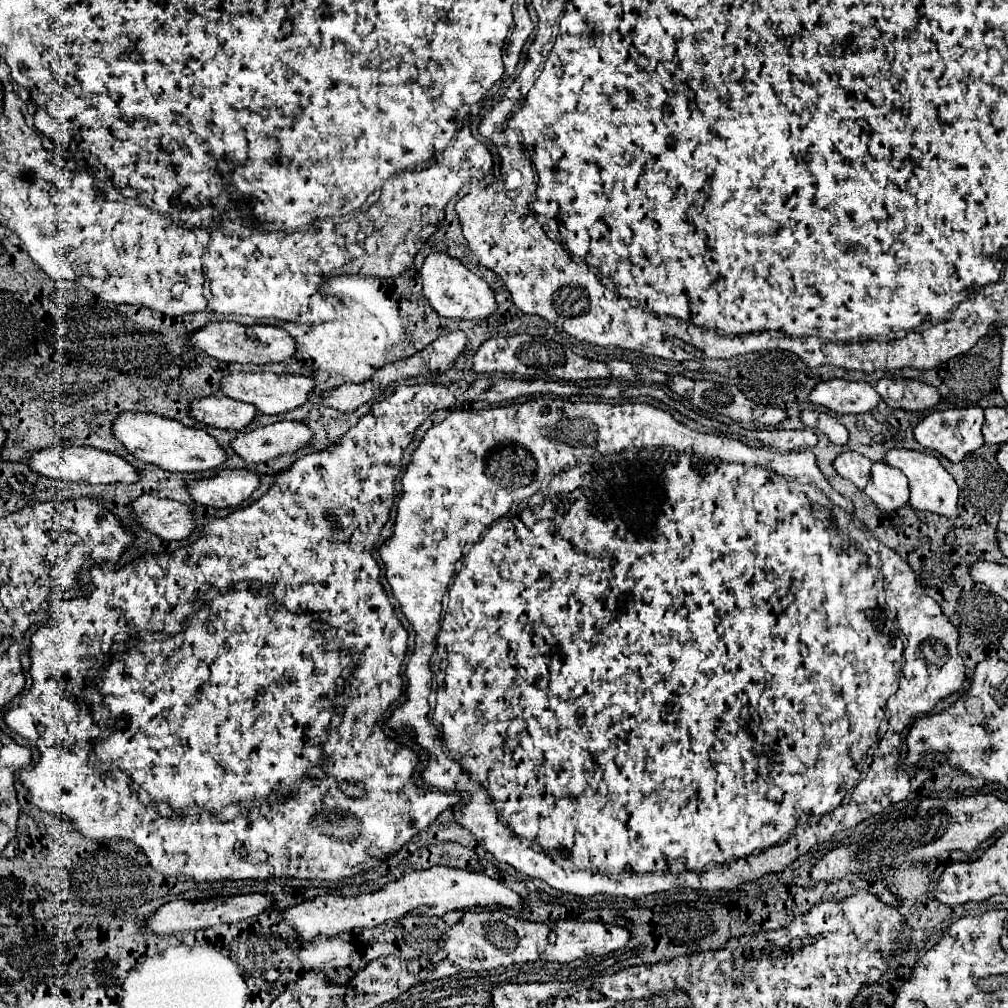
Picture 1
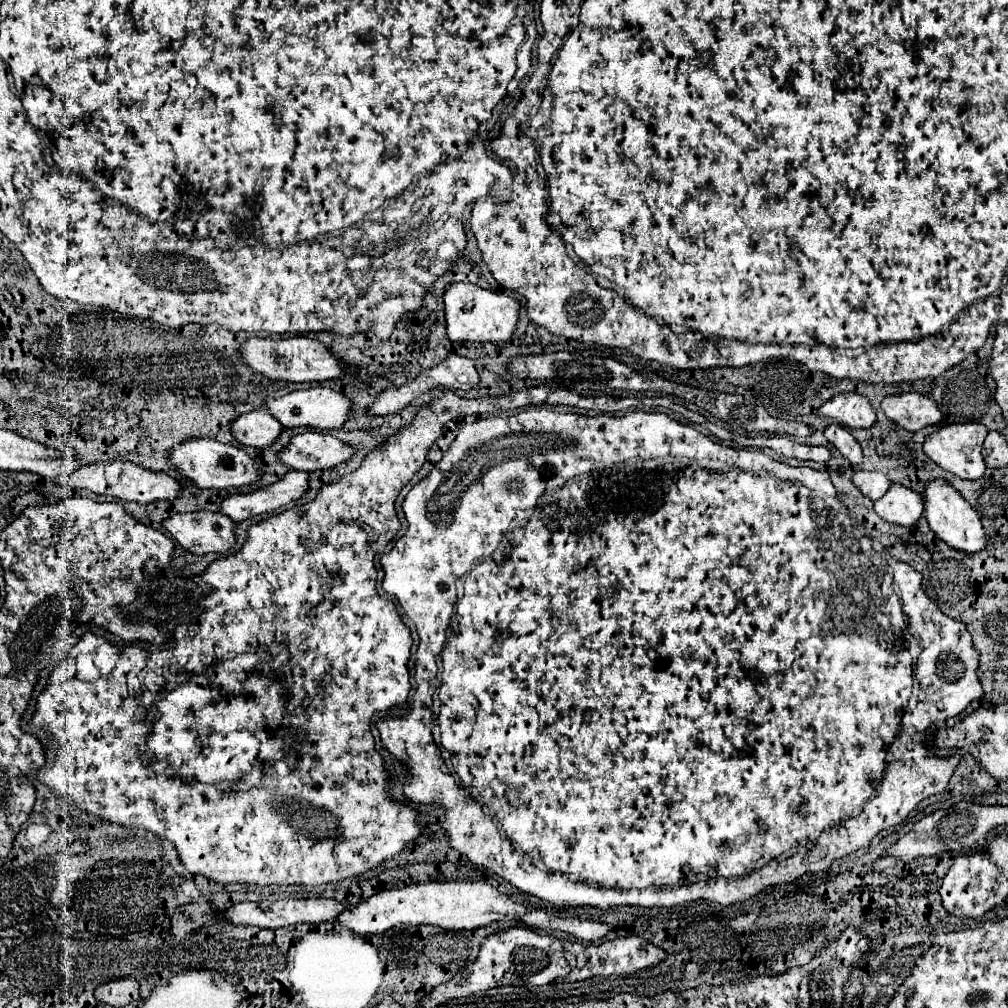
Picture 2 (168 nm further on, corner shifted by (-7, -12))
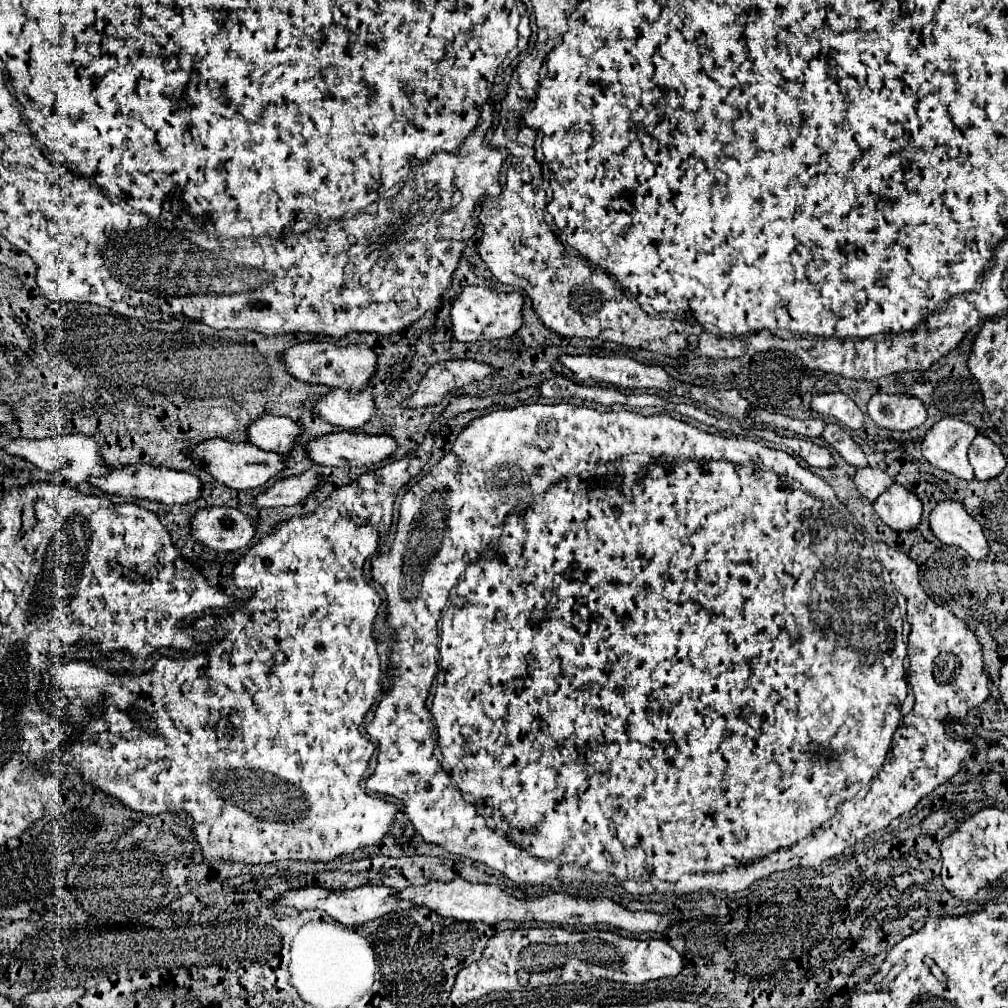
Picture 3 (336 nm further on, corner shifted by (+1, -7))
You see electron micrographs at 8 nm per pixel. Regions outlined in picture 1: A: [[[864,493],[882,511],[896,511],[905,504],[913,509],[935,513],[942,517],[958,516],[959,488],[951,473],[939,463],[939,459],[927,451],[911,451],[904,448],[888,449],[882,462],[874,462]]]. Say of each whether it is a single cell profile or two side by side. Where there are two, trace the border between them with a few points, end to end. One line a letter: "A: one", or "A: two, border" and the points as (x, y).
A: two, border (882, 462), (896, 467), (904, 475), (909, 491), (908, 503)

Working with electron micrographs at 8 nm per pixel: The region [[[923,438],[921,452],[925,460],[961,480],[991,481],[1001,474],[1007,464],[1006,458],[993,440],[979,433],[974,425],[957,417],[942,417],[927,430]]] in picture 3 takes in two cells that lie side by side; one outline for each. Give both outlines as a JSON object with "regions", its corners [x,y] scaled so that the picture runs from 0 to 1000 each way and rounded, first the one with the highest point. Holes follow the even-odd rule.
{"regions":[[[[935,414],[922,425],[914,438],[914,448],[925,462],[950,475],[967,475],[960,446],[971,427],[949,414]]],[[[974,430],[966,434],[960,446],[960,453],[967,475],[973,477],[987,475],[999,460],[991,442]]]]}

